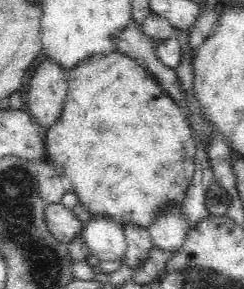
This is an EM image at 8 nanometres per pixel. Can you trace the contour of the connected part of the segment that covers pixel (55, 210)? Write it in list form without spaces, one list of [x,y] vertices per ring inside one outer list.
[[[61,203],[45,206],[44,219],[48,231],[63,244],[68,244],[74,238],[80,237],[84,227],[72,210]]]

